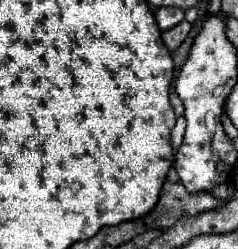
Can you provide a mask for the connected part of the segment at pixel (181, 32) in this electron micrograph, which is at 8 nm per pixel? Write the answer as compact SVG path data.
M183 21L183 23L175 25L173 29L163 31L163 43L167 45L169 51L175 51L185 41L185 37L189 35L189 31L191 31L191 23L189 21Z

